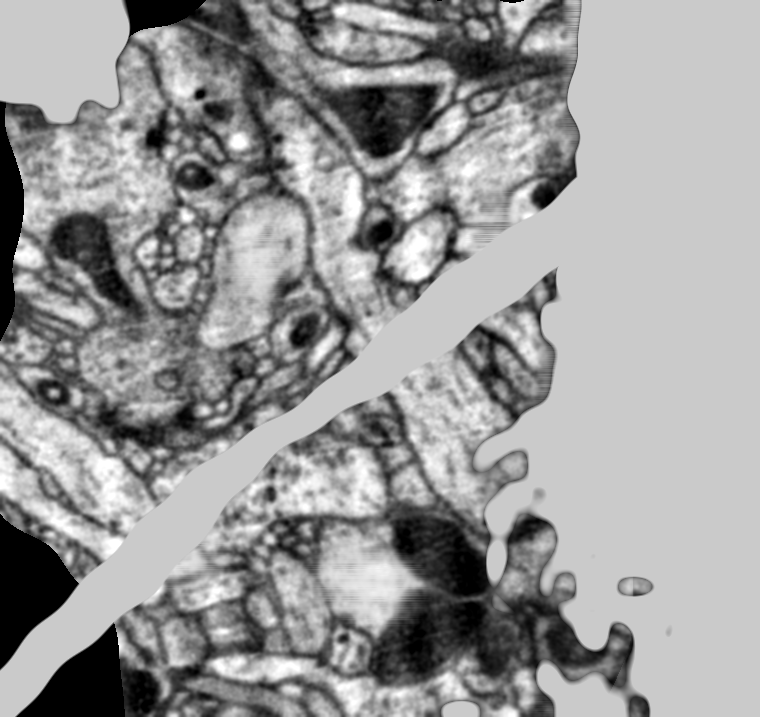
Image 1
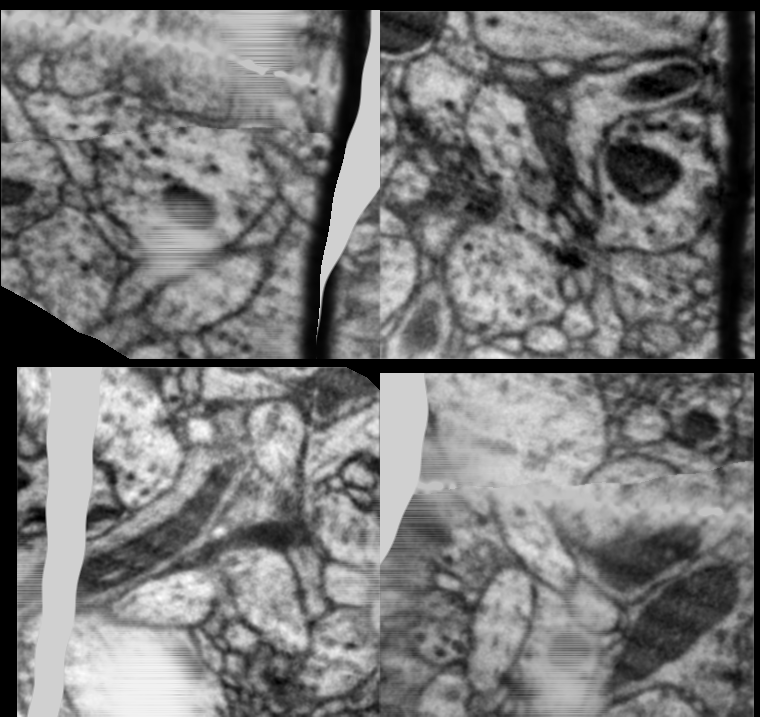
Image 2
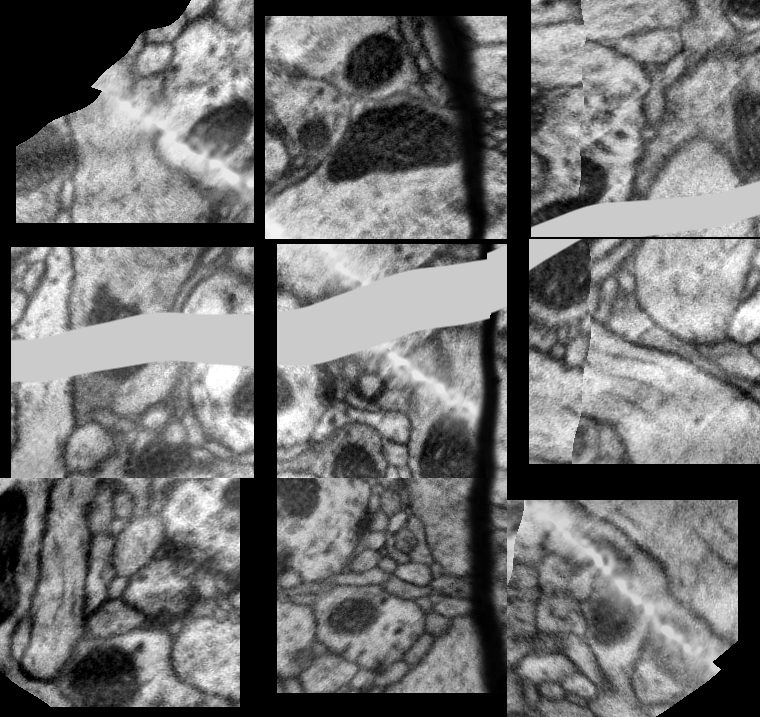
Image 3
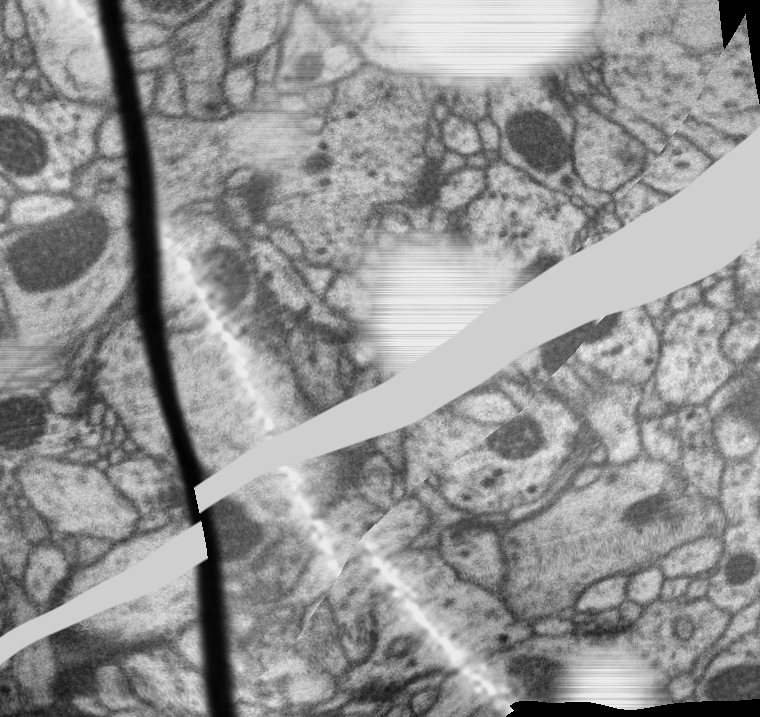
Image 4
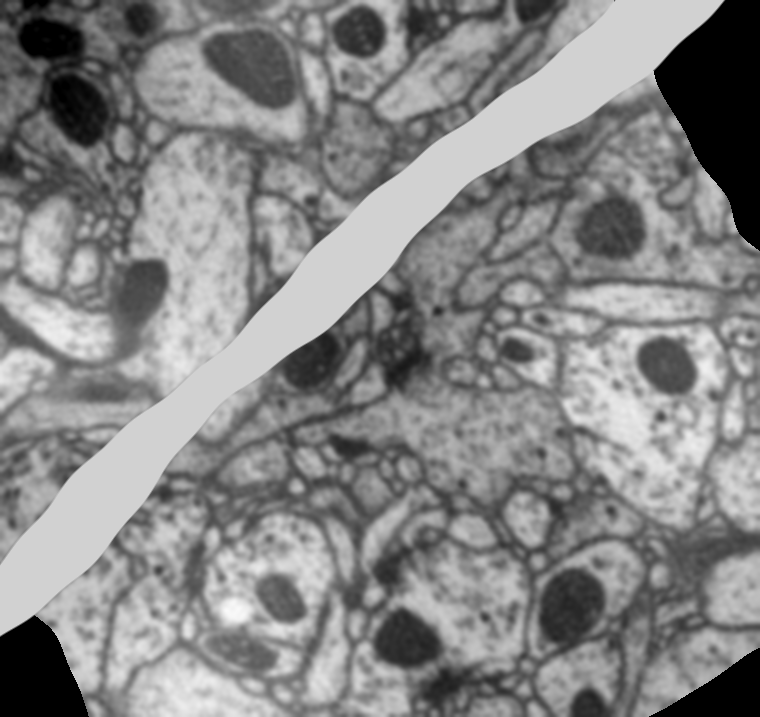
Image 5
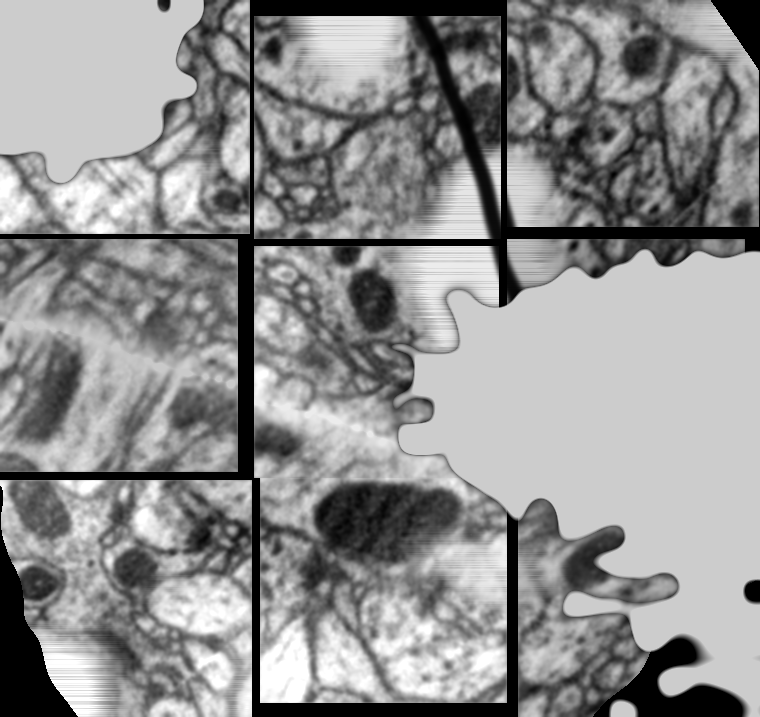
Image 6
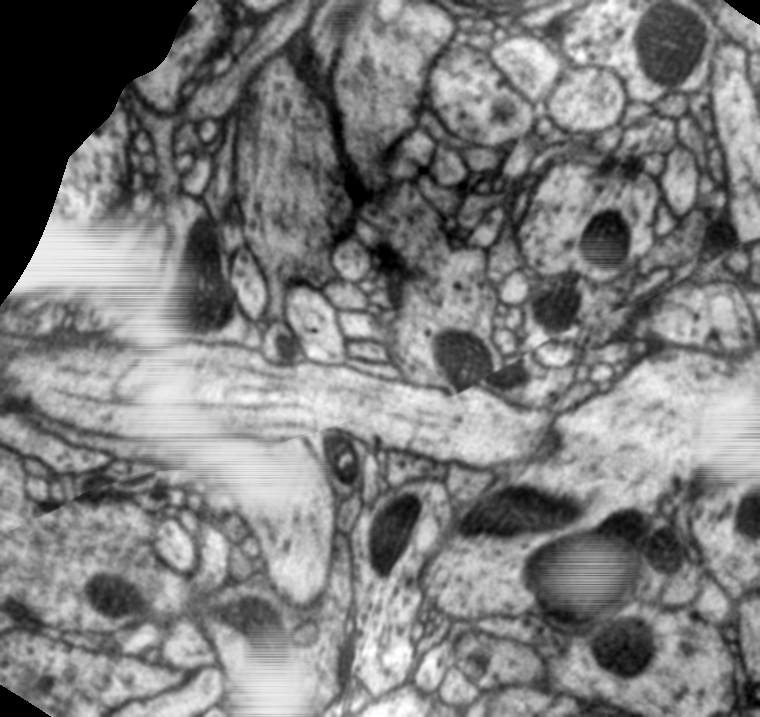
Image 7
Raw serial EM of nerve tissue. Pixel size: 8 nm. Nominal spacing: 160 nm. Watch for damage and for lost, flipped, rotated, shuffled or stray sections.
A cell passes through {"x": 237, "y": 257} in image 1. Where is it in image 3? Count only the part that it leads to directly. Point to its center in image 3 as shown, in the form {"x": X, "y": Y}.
{"x": 691, "y": 268}

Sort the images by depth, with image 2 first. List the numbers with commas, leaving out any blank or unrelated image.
2, 5, 4, 6, 3, 7, 1

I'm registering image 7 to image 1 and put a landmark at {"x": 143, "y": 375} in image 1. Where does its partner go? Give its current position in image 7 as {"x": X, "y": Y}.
{"x": 300, "y": 648}

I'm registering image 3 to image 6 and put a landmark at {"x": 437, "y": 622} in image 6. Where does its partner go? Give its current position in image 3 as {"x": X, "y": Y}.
{"x": 332, "y": 69}

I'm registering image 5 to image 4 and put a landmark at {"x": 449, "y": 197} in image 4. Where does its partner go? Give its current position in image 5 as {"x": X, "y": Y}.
{"x": 463, "y": 525}

